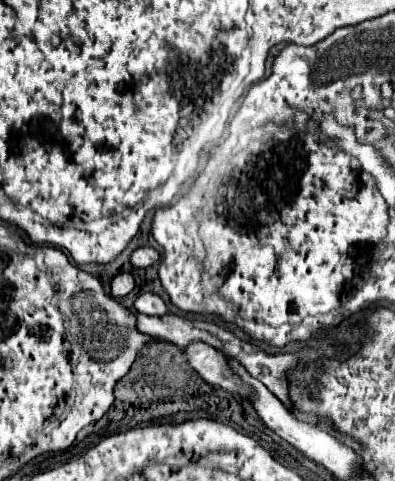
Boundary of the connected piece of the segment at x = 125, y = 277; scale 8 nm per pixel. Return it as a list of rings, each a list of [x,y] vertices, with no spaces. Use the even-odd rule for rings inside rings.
[[[119,273],[111,281],[111,295],[113,297],[125,297],[127,293],[133,291],[133,287],[135,287],[135,281],[133,281],[131,273]]]

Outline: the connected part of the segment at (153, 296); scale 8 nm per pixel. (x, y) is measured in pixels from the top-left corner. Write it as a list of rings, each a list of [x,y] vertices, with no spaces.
[[[143,293],[143,295],[139,295],[133,307],[139,313],[143,313],[143,315],[157,315],[157,317],[167,315],[167,305],[157,293]]]

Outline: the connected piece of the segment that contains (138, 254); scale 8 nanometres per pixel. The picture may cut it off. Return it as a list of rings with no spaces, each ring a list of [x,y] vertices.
[[[139,247],[131,253],[131,263],[135,267],[151,267],[161,259],[159,251],[155,251],[153,247]]]

